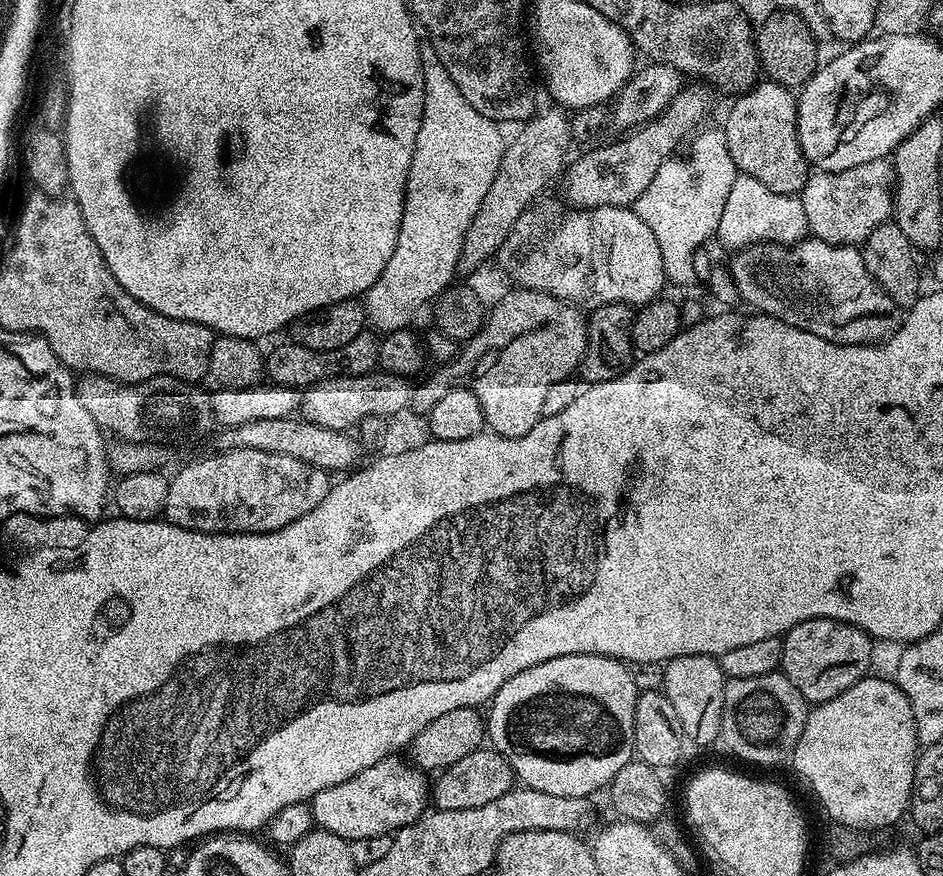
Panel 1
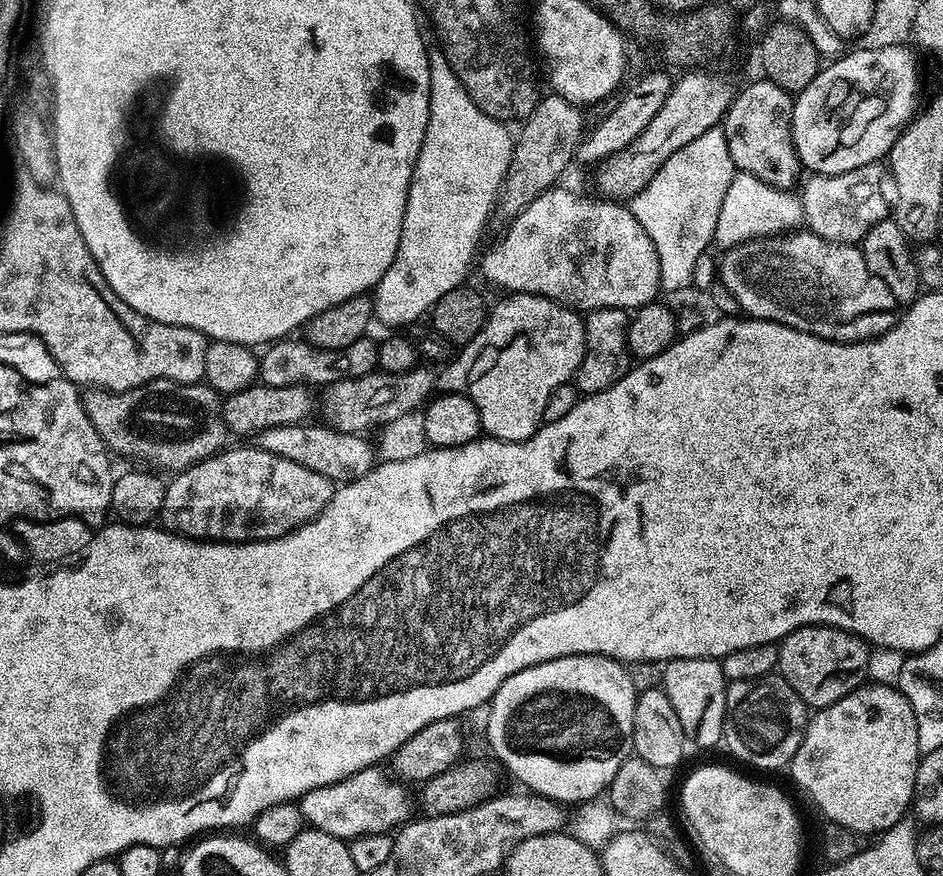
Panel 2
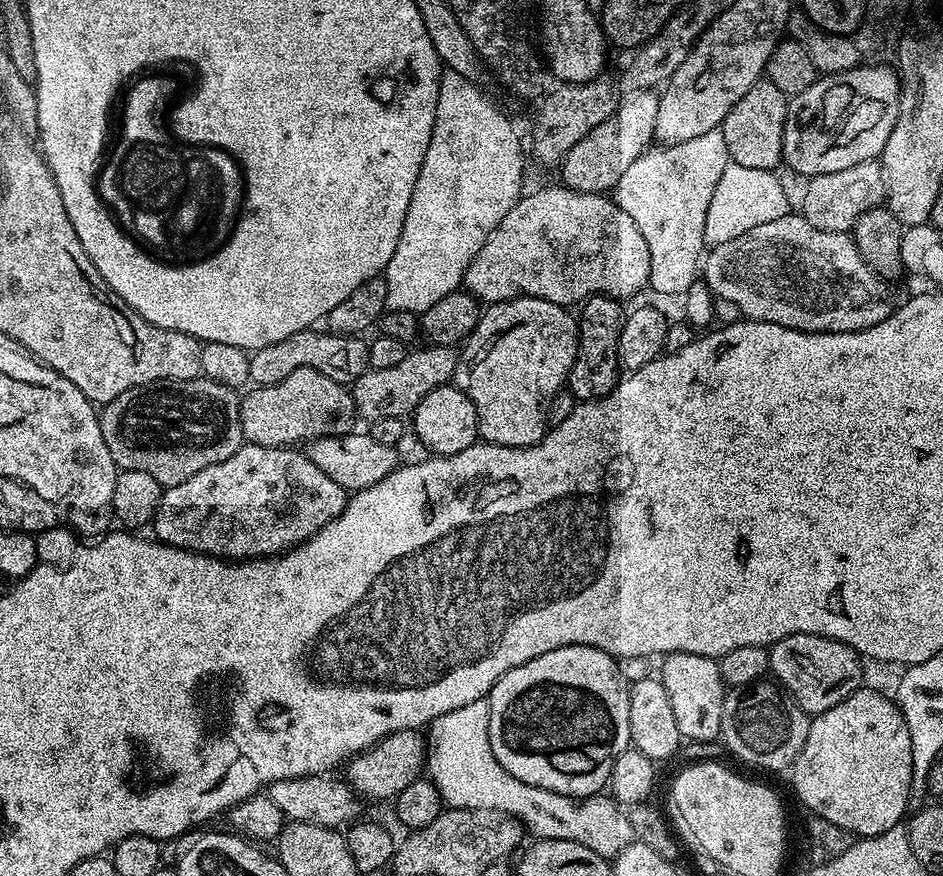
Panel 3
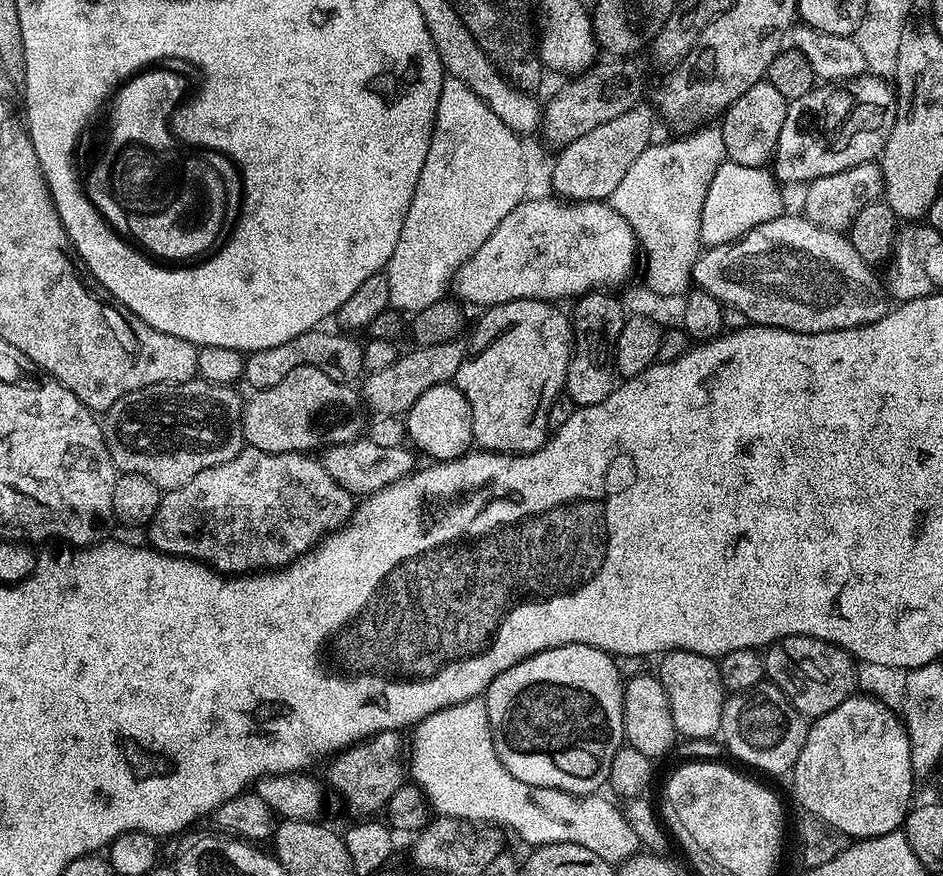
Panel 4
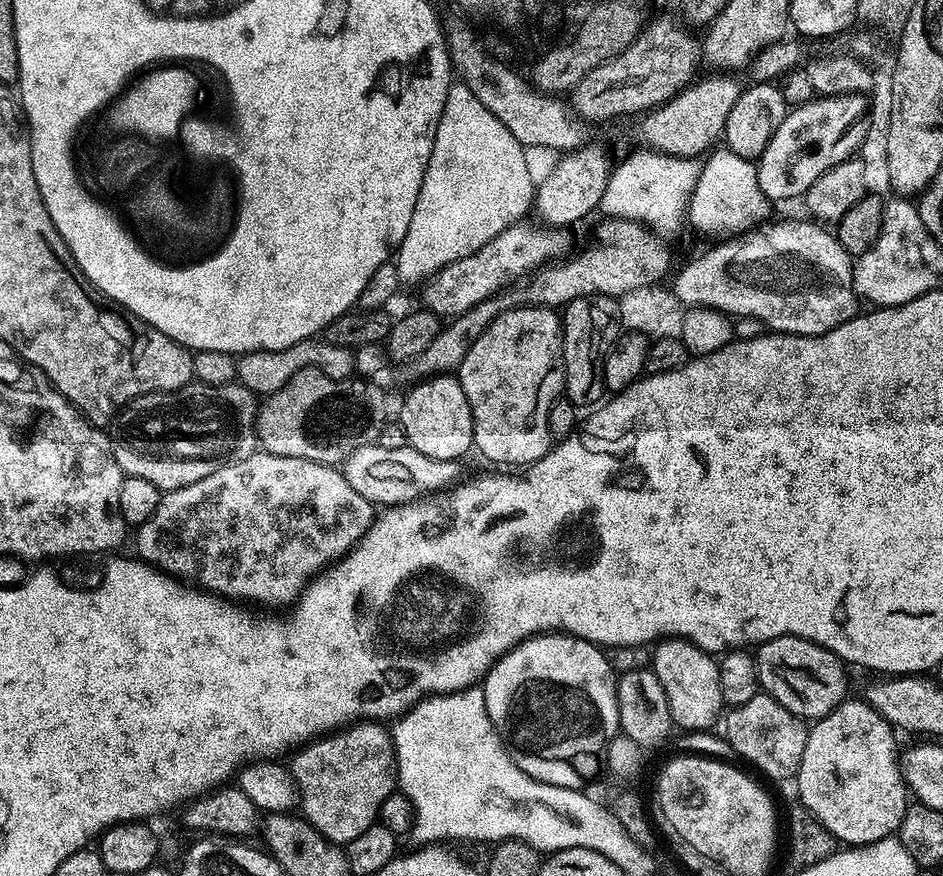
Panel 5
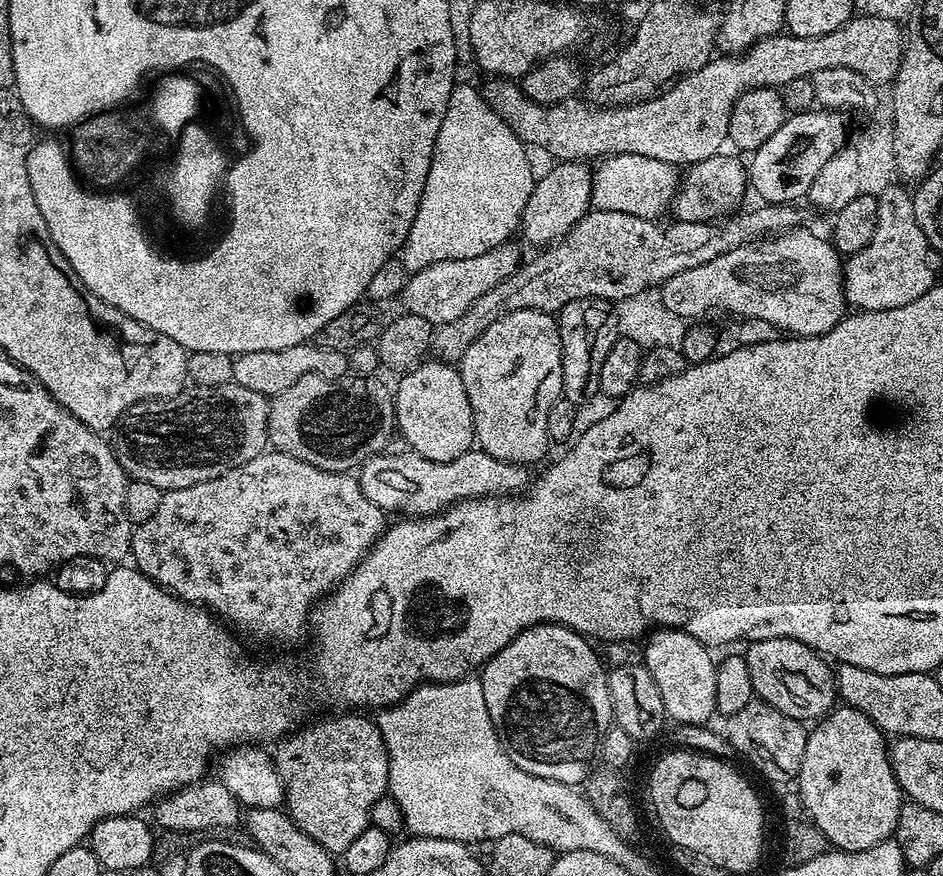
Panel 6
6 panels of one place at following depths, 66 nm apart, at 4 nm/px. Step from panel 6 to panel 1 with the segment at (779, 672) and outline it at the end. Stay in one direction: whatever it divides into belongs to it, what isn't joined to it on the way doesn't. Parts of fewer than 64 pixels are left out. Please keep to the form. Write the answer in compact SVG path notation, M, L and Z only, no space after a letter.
M830 618L807 620L784 633L780 668L809 705L825 704L830 698L838 698L842 690L850 690L854 682L869 675L873 641L873 637L853 624Z

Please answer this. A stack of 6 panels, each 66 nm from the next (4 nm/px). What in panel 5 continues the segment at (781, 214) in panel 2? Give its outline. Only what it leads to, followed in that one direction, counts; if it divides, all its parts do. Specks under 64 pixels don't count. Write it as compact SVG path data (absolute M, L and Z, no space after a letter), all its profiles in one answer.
M726 146L719 148L711 151L708 160L701 165L687 214L689 225L712 240L733 239L751 231L769 217L772 207L768 196L762 193L756 164L734 154Z

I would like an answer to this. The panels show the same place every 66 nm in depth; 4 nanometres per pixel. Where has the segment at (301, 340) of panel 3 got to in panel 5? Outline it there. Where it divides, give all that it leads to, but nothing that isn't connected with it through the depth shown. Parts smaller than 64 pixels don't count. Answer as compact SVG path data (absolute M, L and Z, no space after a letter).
M313 338L294 342L294 346L286 346L286 350L243 353L236 362L236 380L243 388L249 388L257 397L263 398L282 390L282 386L303 368L316 368L335 380L347 380L356 371L356 358L351 348L331 344L326 338Z

